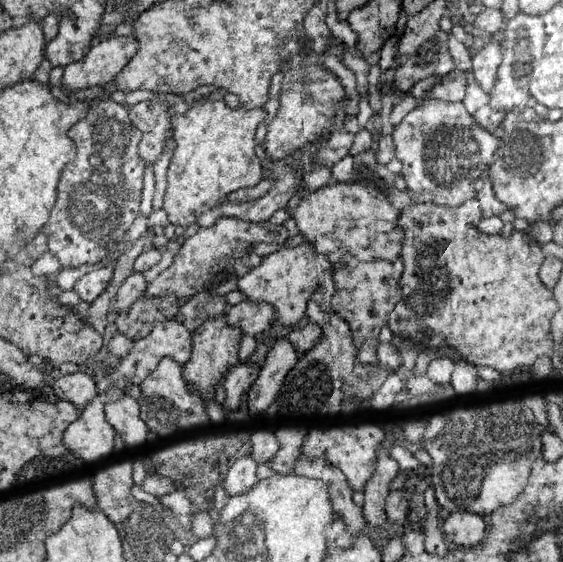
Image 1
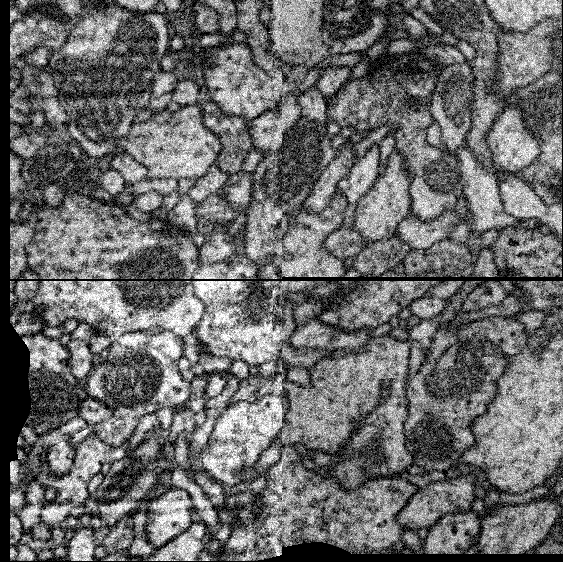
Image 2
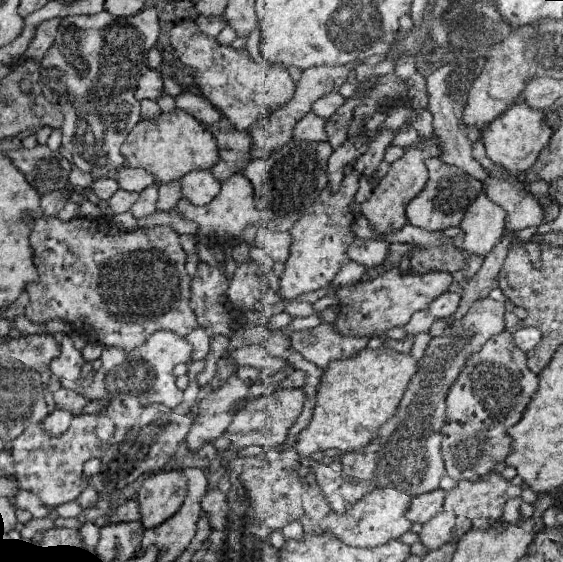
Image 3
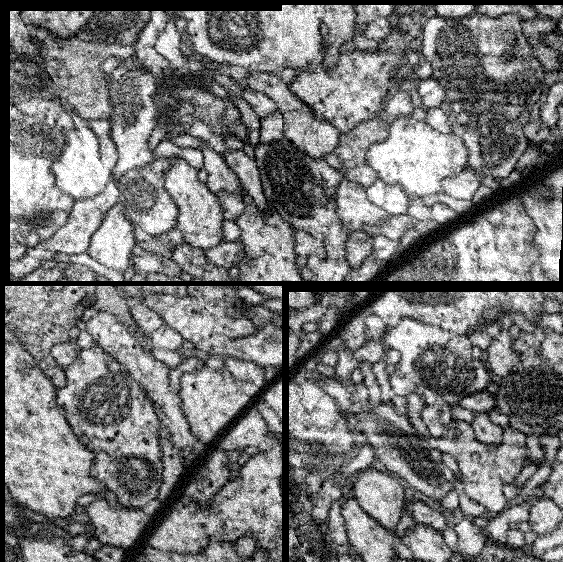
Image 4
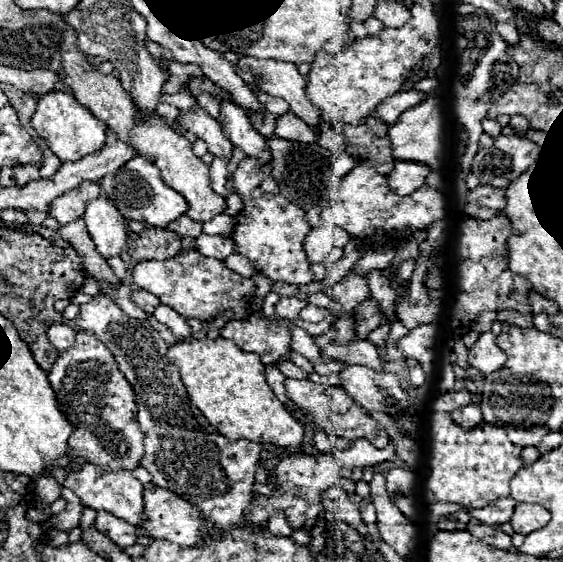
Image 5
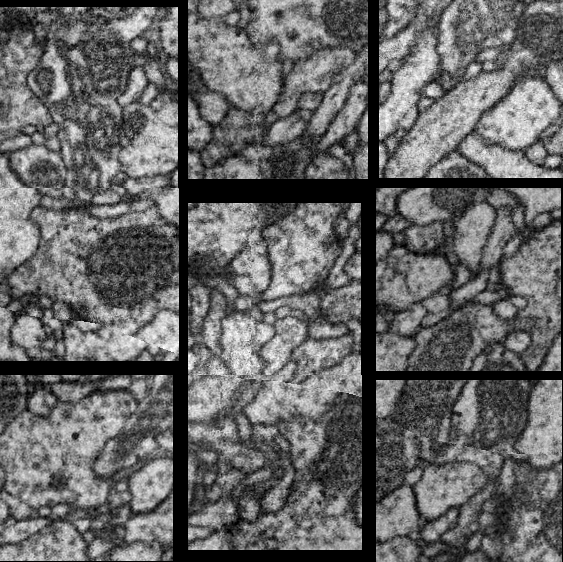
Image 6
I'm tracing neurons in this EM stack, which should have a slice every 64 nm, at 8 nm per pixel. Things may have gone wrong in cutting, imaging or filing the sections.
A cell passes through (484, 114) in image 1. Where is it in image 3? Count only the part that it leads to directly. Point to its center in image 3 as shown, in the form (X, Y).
(66, 400)

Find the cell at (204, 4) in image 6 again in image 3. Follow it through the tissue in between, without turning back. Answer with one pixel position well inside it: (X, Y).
(211, 26)

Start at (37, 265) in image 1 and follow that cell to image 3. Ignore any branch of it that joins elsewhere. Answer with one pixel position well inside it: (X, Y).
(526, 338)

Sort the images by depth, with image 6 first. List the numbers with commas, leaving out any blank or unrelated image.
6, 5, 3, 4, 2, 1

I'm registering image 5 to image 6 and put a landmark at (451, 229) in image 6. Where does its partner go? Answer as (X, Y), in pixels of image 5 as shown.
(133, 229)

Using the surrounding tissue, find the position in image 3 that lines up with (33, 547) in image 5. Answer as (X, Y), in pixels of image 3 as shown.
(521, 542)

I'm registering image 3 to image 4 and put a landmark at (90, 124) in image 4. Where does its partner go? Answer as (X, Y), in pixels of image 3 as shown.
(497, 122)

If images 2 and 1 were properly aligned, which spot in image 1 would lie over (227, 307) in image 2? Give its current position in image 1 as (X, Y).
(363, 241)

